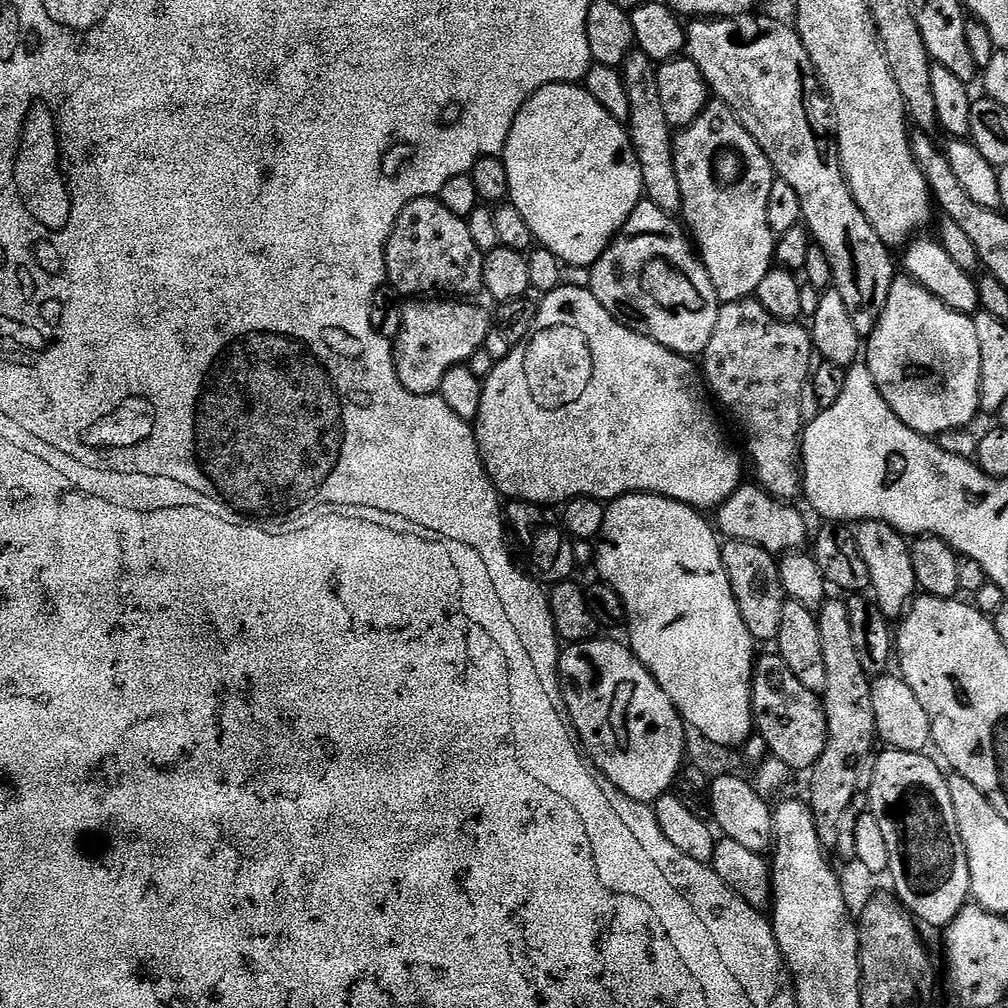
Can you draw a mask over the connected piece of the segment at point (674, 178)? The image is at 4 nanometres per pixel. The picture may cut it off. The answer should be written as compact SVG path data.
M639 50L629 52L625 58L622 75L626 95L630 98L630 118L626 127L636 151L638 166L642 166L644 196L654 201L662 211L676 214L682 206L682 190L678 187L678 174L674 174L674 129L666 122L666 114L662 114L662 97L658 94L656 77L657 67L657 61Z

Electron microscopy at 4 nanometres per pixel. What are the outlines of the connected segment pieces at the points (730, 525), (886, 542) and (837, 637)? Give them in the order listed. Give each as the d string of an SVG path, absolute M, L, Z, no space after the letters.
M748 483L741 486L726 503L721 504L715 513L719 535L730 540L741 540L754 546L762 546L762 550L773 554L803 549L810 540L808 524L804 521L803 514L792 508L796 506L791 503L775 500L763 488L755 483Z
M861 520L855 525L854 531L858 550L862 550L866 566L870 566L870 592L874 597L874 603L889 621L899 621L908 611L918 592L914 578L914 562L910 562L909 541L901 532L881 520Z
M843 599L825 600L816 621L822 634L822 656L826 658L826 690L822 699L828 719L828 741L822 758L818 758L818 762L810 769L812 793L806 796L806 800L812 809L814 826L818 830L822 846L826 850L834 850L838 846L838 830L842 827L842 817L848 813L854 794L862 788L860 763L868 755L873 755L872 747L878 744L878 737L872 701L872 680L866 670L862 670L862 659L854 646L847 603Z

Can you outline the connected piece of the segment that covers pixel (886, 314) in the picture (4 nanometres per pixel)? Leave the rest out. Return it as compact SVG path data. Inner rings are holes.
M897 275L896 279L892 281L890 294L886 298L886 306L882 310L871 336L867 337L866 340L866 363L878 390L882 394L882 398L886 398L886 402L892 407L894 414L898 414L898 418L902 422L906 422L906 426L910 426L916 432L921 432L924 436L940 438L943 432L952 432L955 428L964 428L980 412L982 353L978 351L978 334L974 331L972 316L964 316L961 312L950 310L937 296L930 294L930 290L926 290L918 281L909 278L907 275Z

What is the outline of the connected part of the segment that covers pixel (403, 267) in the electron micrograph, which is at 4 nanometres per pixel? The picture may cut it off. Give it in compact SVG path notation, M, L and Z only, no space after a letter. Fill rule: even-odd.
M423 196L411 200L398 214L398 222L394 222L394 230L386 246L387 283L395 288L404 298L420 298L425 294L455 294L460 298L468 298L471 292L480 292L484 287L485 253L474 246L474 238L470 235L470 226L465 217L446 210L438 198Z

